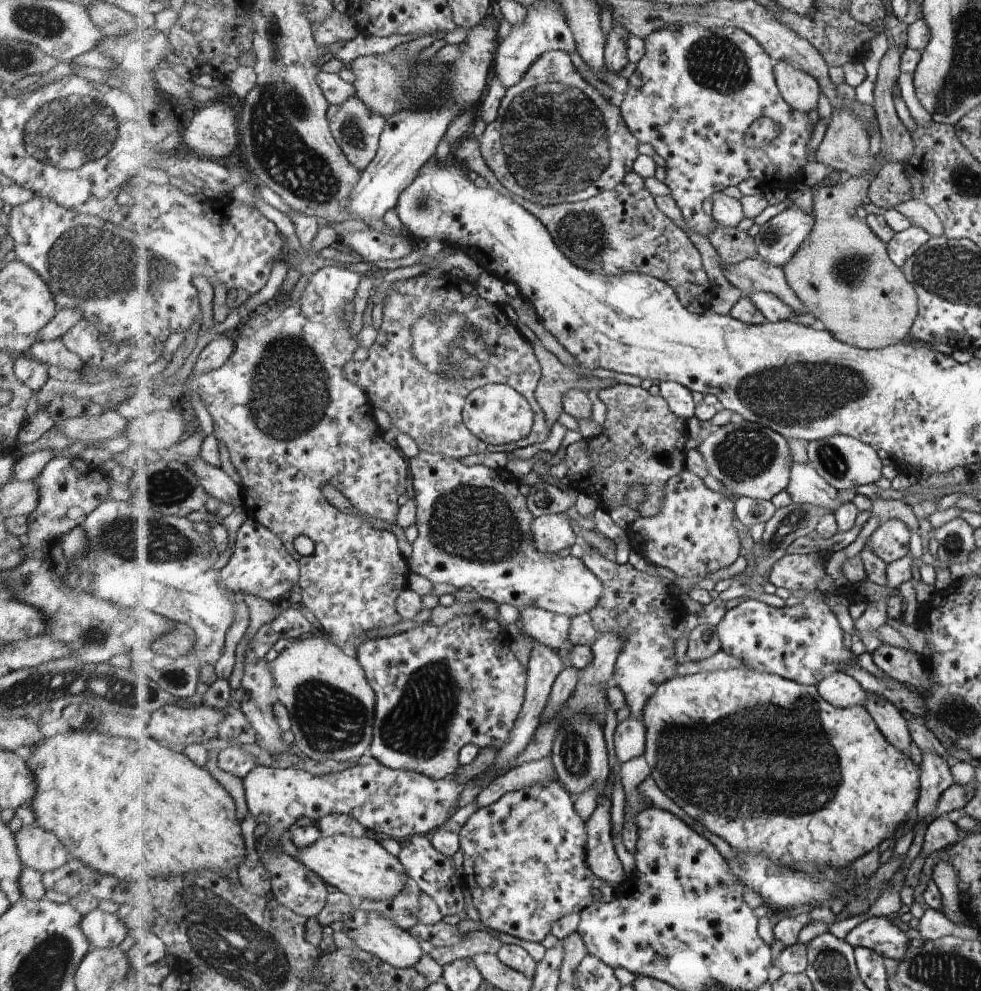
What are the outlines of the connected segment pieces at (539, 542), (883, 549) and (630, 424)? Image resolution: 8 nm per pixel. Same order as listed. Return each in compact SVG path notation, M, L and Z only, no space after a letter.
M551 513L536 517L532 522L534 546L544 553L556 553L567 550L580 538L573 532L573 526L563 513Z
M891 519L880 525L871 536L874 553L888 565L909 555L911 532L902 520Z
M617 383L599 392L600 400L607 406L607 417L603 432L593 438L583 438L566 449L567 475L571 476L571 487L592 497L599 508L609 512L617 504L626 504L625 494L634 486L647 489L647 502L640 510L644 517L656 517L664 503L669 480L686 470L685 446L687 446L687 420L677 416L668 400L659 394L651 394L639 386Z

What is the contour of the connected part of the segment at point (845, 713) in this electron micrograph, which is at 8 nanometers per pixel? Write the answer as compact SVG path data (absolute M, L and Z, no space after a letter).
M726 669L701 671L692 675L674 676L660 684L657 692L649 699L643 714L647 727L646 754L652 768L652 778L664 792L684 812L705 826L711 833L723 838L734 851L741 853L761 853L785 866L795 866L811 872L813 868L825 871L841 871L857 859L869 854L877 846L895 836L896 830L907 819L907 814L915 809L921 788L921 766L919 760L900 751L877 726L873 715L865 705L838 707L821 696L818 685L804 685L796 680L754 671L753 669Z

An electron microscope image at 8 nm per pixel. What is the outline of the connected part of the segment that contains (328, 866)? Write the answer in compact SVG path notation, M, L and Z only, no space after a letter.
M370 834L361 838L347 835L323 836L313 846L298 850L297 860L329 885L347 893L357 903L393 898L405 888L405 882L410 877L400 858L387 852Z

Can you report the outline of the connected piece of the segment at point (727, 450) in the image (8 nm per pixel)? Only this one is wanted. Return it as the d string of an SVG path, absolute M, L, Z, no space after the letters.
M747 420L729 423L711 432L697 449L709 465L711 475L721 480L734 496L772 501L790 483L794 461L789 440L761 423Z

